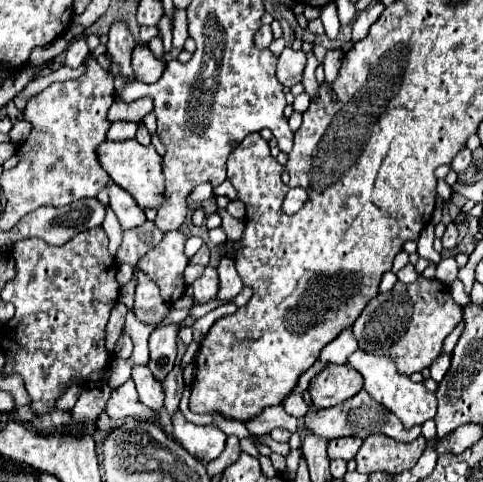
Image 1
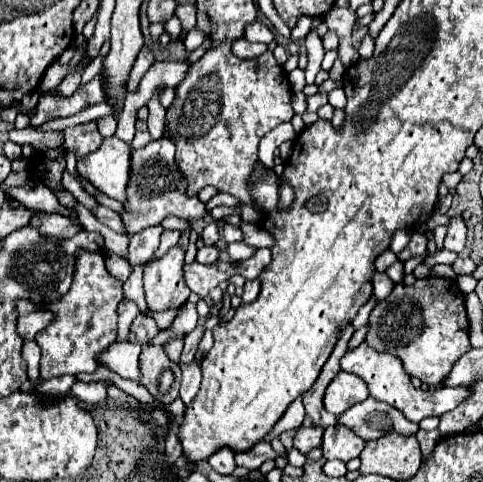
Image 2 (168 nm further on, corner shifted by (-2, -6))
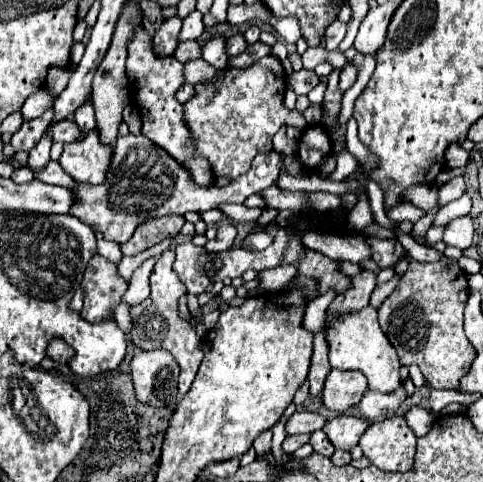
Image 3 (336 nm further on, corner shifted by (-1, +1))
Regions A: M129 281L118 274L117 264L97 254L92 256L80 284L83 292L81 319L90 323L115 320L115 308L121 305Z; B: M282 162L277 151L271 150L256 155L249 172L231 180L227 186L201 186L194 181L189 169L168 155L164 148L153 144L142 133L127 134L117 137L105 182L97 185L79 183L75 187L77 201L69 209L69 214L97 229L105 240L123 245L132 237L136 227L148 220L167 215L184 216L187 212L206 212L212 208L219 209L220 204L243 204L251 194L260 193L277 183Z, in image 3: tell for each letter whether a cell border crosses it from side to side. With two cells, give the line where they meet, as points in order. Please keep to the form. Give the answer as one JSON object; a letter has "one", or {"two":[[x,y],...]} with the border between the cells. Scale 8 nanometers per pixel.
{"A":"one","B":"one"}

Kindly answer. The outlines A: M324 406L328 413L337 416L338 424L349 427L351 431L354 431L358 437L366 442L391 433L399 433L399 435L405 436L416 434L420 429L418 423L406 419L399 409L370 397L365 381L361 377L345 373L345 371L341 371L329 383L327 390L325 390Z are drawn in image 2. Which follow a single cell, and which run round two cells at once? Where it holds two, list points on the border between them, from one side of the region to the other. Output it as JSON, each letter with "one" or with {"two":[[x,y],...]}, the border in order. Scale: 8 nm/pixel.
{"A":{"two":[[369,396],[353,404],[337,417]]}}

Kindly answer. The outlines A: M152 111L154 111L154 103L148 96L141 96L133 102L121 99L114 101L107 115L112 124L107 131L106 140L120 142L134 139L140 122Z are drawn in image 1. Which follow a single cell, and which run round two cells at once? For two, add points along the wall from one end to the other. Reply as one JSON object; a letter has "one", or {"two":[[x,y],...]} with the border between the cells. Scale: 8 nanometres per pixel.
{"A":{"two":[[112,122],[115,120],[132,120],[139,123]]}}

